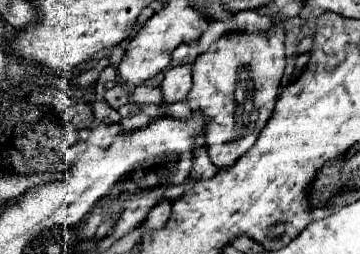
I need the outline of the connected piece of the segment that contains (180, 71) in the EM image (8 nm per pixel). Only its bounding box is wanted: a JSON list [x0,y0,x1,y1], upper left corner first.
[161,64,191,102]

